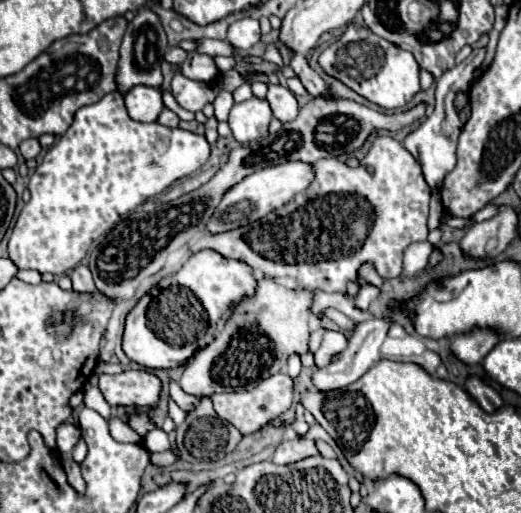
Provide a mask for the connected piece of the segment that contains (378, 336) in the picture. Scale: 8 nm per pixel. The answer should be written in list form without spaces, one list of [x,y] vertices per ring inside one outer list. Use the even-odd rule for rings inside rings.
[[[373,318],[373,320],[367,320],[367,322],[361,322],[353,336],[349,338],[349,346],[341,352],[339,360],[317,370],[313,376],[311,376],[311,382],[313,382],[313,388],[319,390],[319,392],[331,392],[331,390],[343,390],[347,386],[351,386],[353,382],[357,382],[377,360],[379,360],[379,348],[387,336],[387,330],[389,330],[389,322],[387,320],[379,320],[379,318]]]

